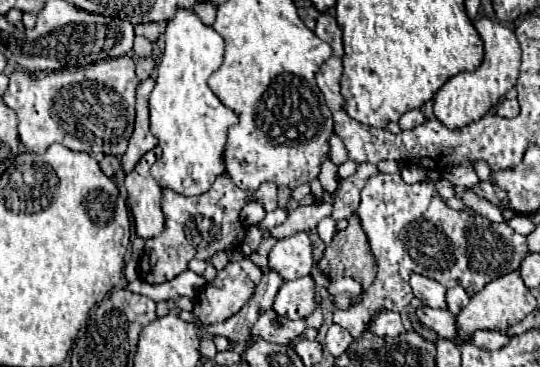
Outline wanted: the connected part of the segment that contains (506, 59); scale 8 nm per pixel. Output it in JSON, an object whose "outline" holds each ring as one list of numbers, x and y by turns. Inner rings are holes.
{"outline":[[489,18,475,20,475,28,485,42,485,58,475,72,463,72,445,82,445,86,435,94,433,114,449,130,461,130,471,122,481,120,517,82,521,68,521,48,515,32,507,26,495,24]]}

